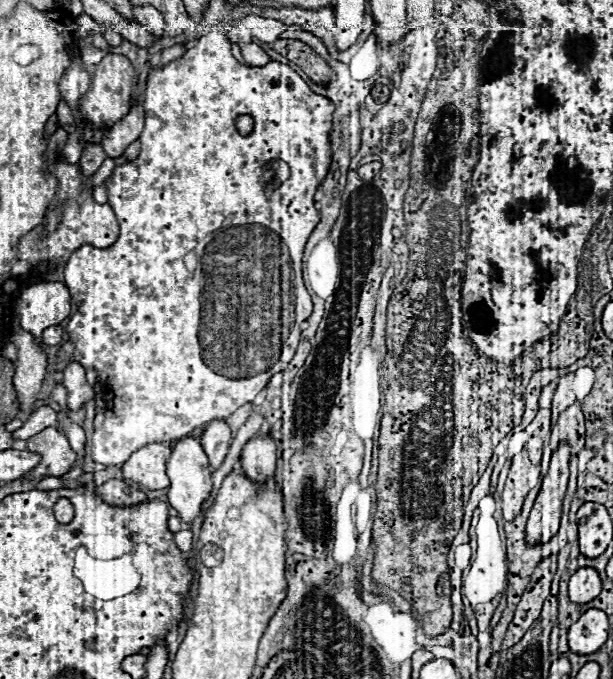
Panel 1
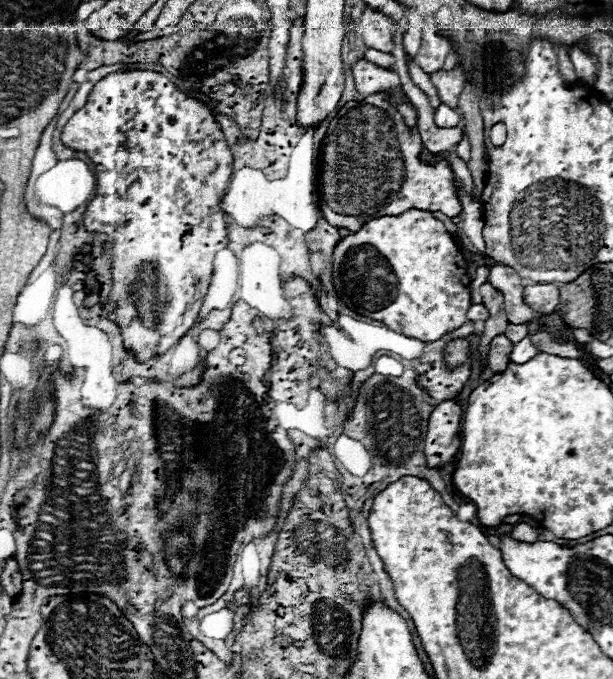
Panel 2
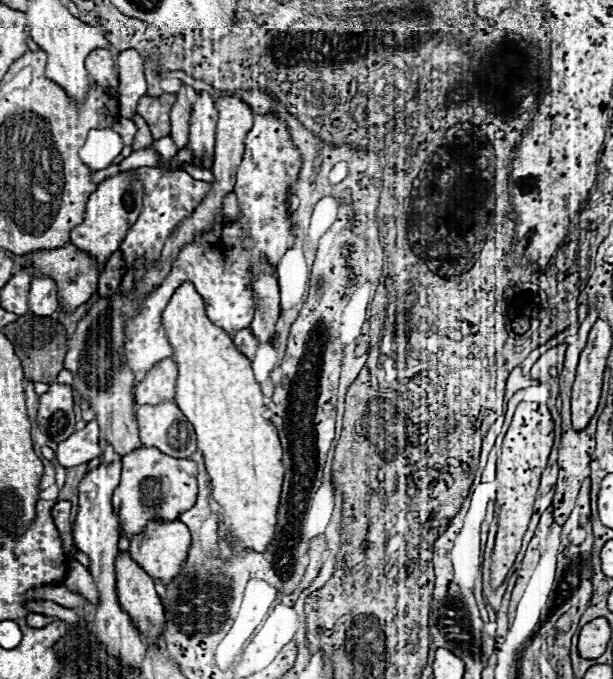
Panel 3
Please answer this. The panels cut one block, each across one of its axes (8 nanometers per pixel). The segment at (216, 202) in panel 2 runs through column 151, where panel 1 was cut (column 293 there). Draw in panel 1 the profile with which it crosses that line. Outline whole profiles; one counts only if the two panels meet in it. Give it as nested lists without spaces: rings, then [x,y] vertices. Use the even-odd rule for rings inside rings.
[[[212,30],[212,32],[204,34],[204,36],[196,42],[194,48],[190,48],[182,58],[172,60],[170,64],[162,66],[162,70],[158,70],[158,72],[150,70],[150,74],[148,74],[148,86],[146,86],[146,92],[144,92],[144,112],[146,112],[146,124],[144,124],[144,130],[142,130],[142,134],[140,134],[140,144],[142,144],[140,156],[138,156],[134,162],[116,166],[114,172],[112,172],[112,176],[110,176],[108,180],[104,180],[104,186],[106,186],[106,192],[108,192],[108,204],[112,206],[112,210],[114,210],[114,214],[116,214],[116,218],[118,218],[118,222],[120,222],[120,236],[118,236],[118,240],[112,244],[112,248],[106,248],[106,250],[94,248],[94,246],[90,246],[90,244],[84,244],[84,246],[76,248],[76,250],[72,252],[72,256],[68,258],[66,272],[64,272],[64,274],[66,274],[66,286],[68,286],[72,298],[74,298],[76,306],[78,306],[76,314],[70,316],[70,322],[68,322],[68,326],[66,326],[66,332],[70,334],[70,340],[74,340],[74,346],[76,346],[76,350],[74,350],[74,360],[80,362],[84,368],[94,368],[94,370],[98,372],[100,384],[102,384],[102,388],[104,388],[104,396],[110,394],[110,396],[108,396],[108,402],[110,402],[112,406],[106,408],[106,420],[104,420],[104,424],[102,424],[100,430],[94,430],[94,432],[92,432],[92,438],[90,438],[90,458],[92,458],[94,462],[98,462],[98,464],[104,464],[104,466],[120,466],[120,464],[124,464],[124,462],[130,458],[132,452],[136,452],[136,450],[140,450],[140,448],[144,448],[144,446],[148,446],[148,444],[152,444],[152,442],[160,442],[160,444],[162,444],[162,442],[178,440],[178,438],[190,434],[194,428],[204,426],[204,424],[208,424],[208,422],[212,422],[212,420],[226,420],[226,418],[230,418],[240,406],[252,402],[252,400],[256,398],[256,394],[258,394],[262,388],[266,388],[268,380],[270,380],[276,372],[284,372],[286,366],[292,362],[292,358],[294,358],[294,354],[296,354],[296,346],[298,346],[298,342],[300,342],[300,326],[302,326],[302,322],[304,322],[304,320],[310,316],[310,312],[312,312],[312,300],[310,300],[310,294],[308,294],[308,290],[306,290],[306,286],[304,286],[304,280],[302,280],[302,252],[304,252],[304,246],[306,246],[312,230],[314,230],[316,224],[320,222],[318,210],[314,208],[314,194],[316,194],[316,190],[318,190],[318,186],[322,184],[324,176],[328,174],[328,164],[330,164],[328,132],[332,130],[334,104],[332,104],[328,98],[312,92],[312,90],[308,88],[308,84],[306,84],[290,66],[286,66],[286,64],[282,64],[282,62],[268,62],[264,68],[248,68],[248,66],[238,64],[236,58],[232,56],[232,52],[230,52],[230,42],[228,42],[226,36],[224,36],[222,32],[218,32],[218,30]],[[242,114],[250,114],[250,116],[254,118],[254,130],[252,130],[248,136],[242,136],[242,134],[236,130],[236,124],[234,124],[236,118],[242,116]],[[246,224],[258,224],[258,226],[246,226]],[[264,228],[268,228],[268,230],[264,230]],[[226,232],[232,232],[232,238],[230,238],[232,244],[216,244],[218,250],[214,250],[212,262],[210,262],[210,268],[214,268],[214,270],[208,274],[208,272],[204,270],[206,248],[208,248],[208,244],[212,244],[220,234],[222,234],[222,240],[224,240],[224,234],[226,234]],[[256,252],[258,252],[258,256],[256,256]],[[186,254],[192,254],[194,258],[192,258],[192,260],[186,260]],[[200,278],[202,278],[202,292],[200,292]]]

